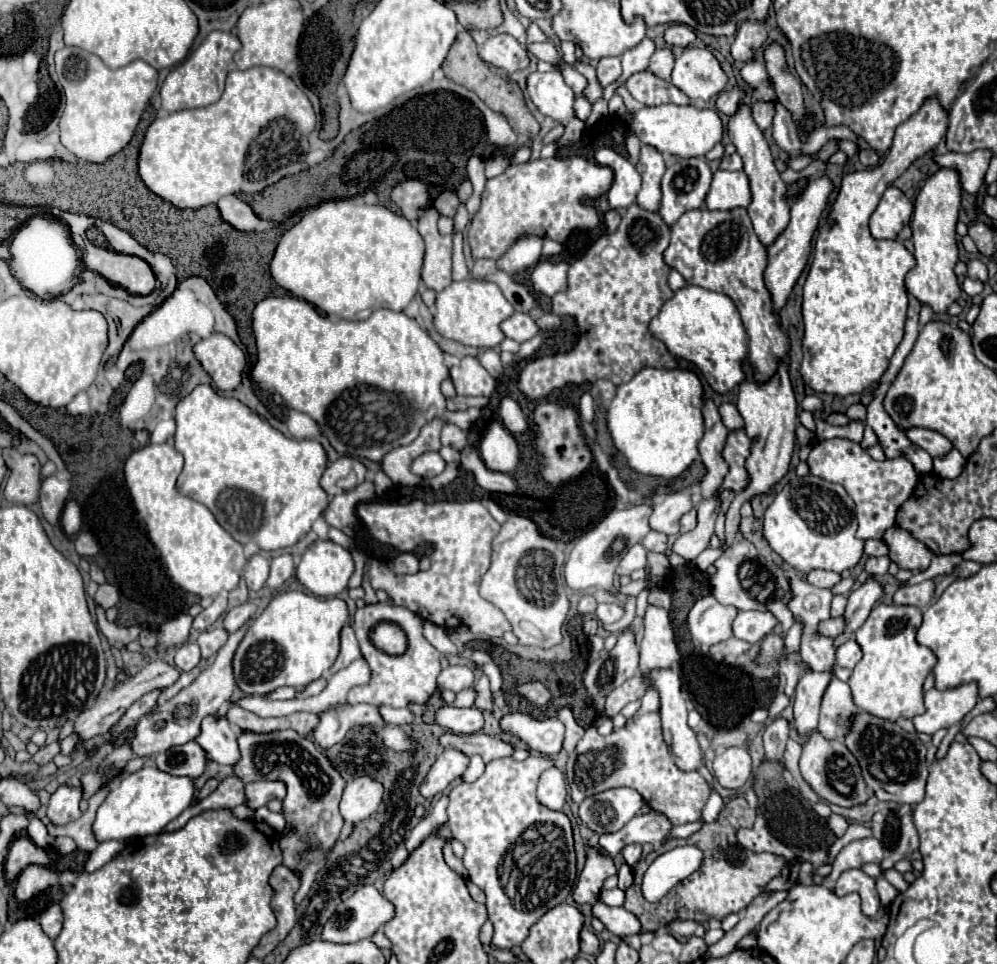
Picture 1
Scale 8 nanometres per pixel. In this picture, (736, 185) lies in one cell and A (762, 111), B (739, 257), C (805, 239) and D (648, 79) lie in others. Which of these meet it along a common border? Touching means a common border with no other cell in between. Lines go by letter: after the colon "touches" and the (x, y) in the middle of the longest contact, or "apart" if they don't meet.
A: apart
B: touches (726, 210)
C: apart
D: apart

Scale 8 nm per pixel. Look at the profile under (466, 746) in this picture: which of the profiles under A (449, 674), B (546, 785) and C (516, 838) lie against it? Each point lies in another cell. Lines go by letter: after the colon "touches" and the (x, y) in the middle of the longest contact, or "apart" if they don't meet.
A: apart
B: apart
C: touches (497, 758)

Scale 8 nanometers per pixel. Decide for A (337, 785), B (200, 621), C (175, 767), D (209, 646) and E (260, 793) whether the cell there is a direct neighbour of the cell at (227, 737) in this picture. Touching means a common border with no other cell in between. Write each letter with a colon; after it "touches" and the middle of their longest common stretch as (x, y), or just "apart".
A: touches (238, 750)
B: apart
C: touches (201, 748)
D: apart
E: apart

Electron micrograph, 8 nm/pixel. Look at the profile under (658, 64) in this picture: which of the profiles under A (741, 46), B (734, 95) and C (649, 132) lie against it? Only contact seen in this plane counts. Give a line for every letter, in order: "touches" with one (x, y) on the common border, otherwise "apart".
A: apart
B: apart
C: apart

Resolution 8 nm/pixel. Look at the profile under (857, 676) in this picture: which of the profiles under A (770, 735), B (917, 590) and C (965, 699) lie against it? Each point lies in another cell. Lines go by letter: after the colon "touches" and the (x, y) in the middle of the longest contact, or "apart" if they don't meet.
A: apart
B: touches (909, 605)
C: touches (923, 706)

